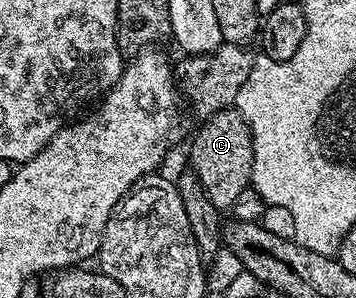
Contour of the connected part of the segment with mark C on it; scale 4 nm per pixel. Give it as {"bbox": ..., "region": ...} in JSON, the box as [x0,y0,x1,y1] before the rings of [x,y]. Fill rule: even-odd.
{"bbox":[189,109,253,209],"region":[[[236,109],[215,113],[200,126],[189,147],[191,170],[203,185],[211,205],[219,209],[232,208],[240,194],[250,190],[253,178],[253,138],[249,127]]]}

